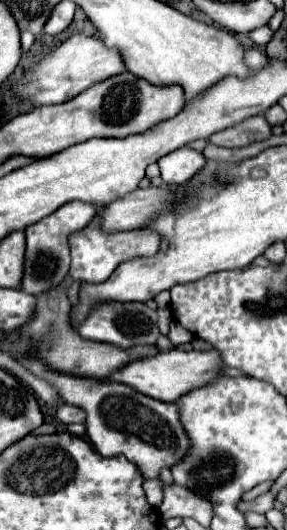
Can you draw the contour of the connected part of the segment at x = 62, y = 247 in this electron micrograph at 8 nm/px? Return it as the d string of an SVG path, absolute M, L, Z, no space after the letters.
M71 201L71 203L65 203L63 207L59 207L49 217L45 217L25 229L27 255L25 255L25 277L23 277L21 291L31 293L31 295L45 293L45 289L53 289L53 285L59 285L65 279L65 275L69 271L69 263L71 263L67 237L73 231L85 229L91 223L91 219L95 217L95 213L97 213L97 207L93 203Z

